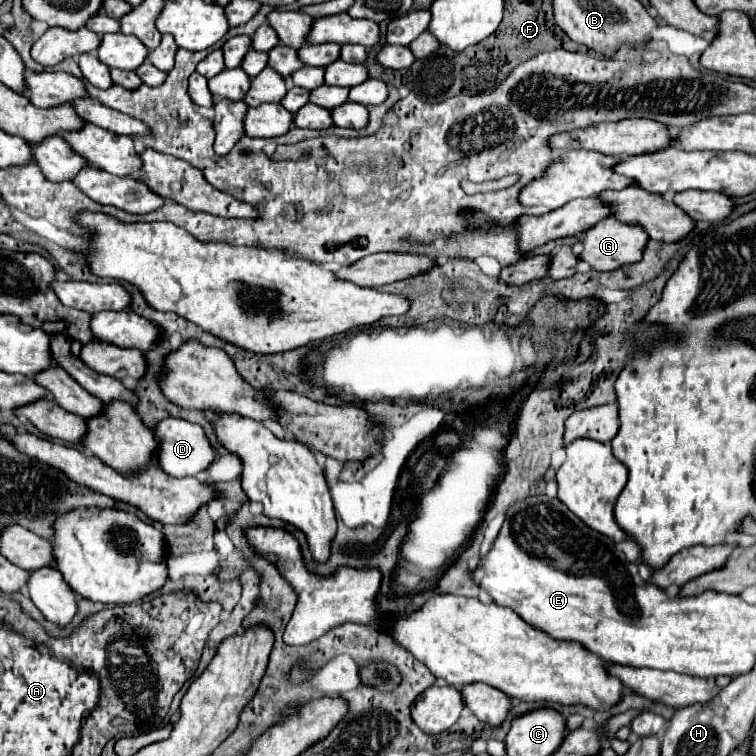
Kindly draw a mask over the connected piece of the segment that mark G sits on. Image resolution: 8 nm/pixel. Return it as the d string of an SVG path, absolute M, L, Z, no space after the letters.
M609 218L597 224L597 228L593 228L591 232L583 234L581 238L583 252L579 254L579 258L589 262L595 270L617 270L625 264L639 262L643 258L647 242L649 242L649 234L639 224L627 224L617 218Z

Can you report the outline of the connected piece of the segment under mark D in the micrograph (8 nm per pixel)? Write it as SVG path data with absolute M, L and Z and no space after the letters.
M167 418L155 426L155 436L157 440L161 440L155 464L163 468L163 472L167 472L169 476L175 476L175 478L197 476L203 470L207 470L215 460L215 448L211 446L203 426L199 424L191 424L181 418Z

